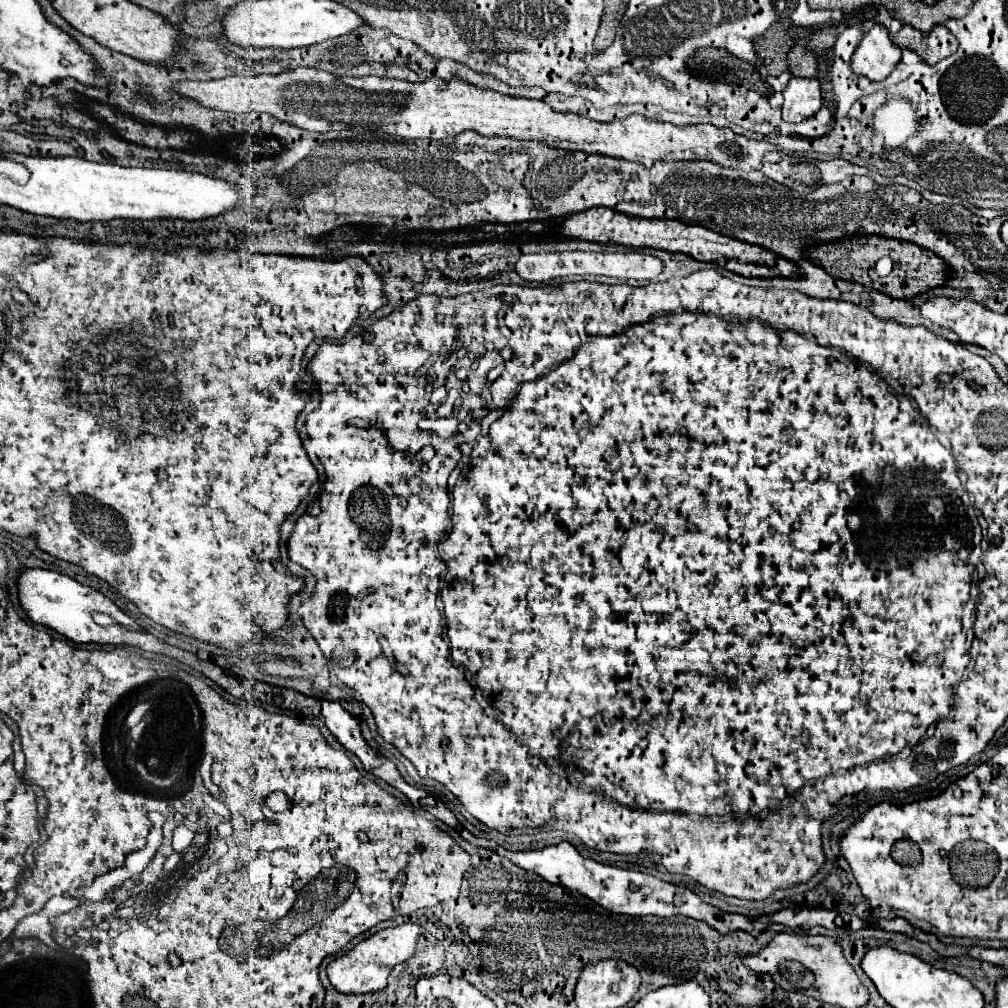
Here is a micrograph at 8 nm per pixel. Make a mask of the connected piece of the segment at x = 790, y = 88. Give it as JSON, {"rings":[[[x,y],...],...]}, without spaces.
{"rings":[[[793,77],[783,91],[783,97],[783,119],[789,123],[801,123],[813,117],[823,105],[817,79]]]}

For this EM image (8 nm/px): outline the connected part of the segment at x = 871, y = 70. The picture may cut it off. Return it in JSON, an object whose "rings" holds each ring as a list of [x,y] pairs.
{"rings":[[[875,25],[861,39],[859,47],[853,53],[851,69],[855,75],[869,77],[871,81],[883,81],[891,75],[895,65],[901,59],[901,49],[889,39],[885,25]]]}

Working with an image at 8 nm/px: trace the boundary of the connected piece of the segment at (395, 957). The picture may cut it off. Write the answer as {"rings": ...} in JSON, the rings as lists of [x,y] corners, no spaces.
{"rings":[[[415,923],[395,925],[395,927],[387,927],[387,929],[381,929],[381,931],[373,933],[371,937],[363,939],[361,943],[357,943],[343,957],[333,959],[327,965],[327,977],[329,977],[331,985],[339,993],[355,993],[355,995],[385,989],[391,969],[395,965],[407,961],[415,953],[415,945],[417,945],[419,935],[421,935],[421,927],[415,925]]]}

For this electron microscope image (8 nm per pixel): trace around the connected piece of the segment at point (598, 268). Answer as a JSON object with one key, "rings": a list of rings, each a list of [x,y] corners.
{"rings":[[[565,251],[565,253],[539,253],[539,255],[521,255],[515,263],[517,275],[521,275],[525,281],[537,281],[547,283],[555,277],[565,275],[607,275],[617,279],[653,279],[661,275],[663,261],[659,261],[653,255],[645,253],[583,253],[583,251]]]}

